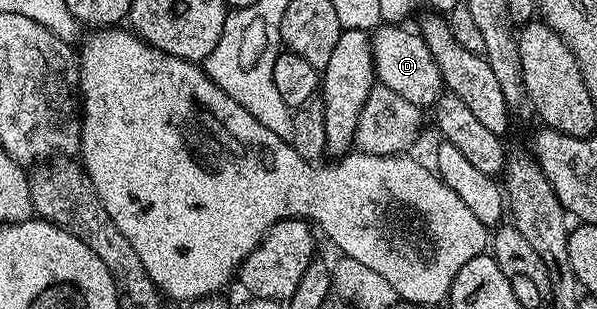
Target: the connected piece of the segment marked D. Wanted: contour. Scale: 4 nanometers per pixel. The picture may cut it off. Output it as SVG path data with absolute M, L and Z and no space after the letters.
M380 24L371 37L372 59L378 84L389 87L397 95L409 99L409 103L420 107L434 106L443 96L445 86L443 76L433 59L433 51L423 41L418 32L410 33L402 24Z

